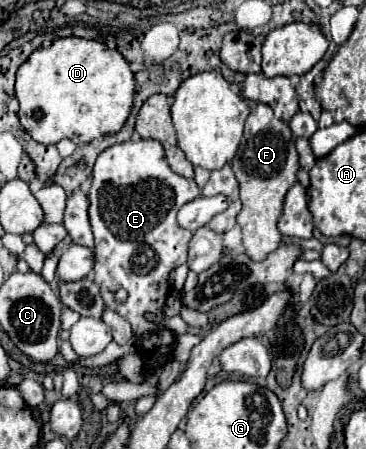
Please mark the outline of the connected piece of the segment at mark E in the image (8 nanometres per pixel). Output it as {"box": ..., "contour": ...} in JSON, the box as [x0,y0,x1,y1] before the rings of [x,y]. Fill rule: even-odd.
{"box":[89,139,201,369],"contour":[[[141,139],[141,141],[123,141],[115,143],[113,147],[105,149],[93,167],[91,175],[91,191],[89,191],[89,219],[95,235],[95,273],[93,279],[101,287],[101,297],[105,301],[105,307],[119,313],[123,319],[127,319],[133,327],[133,335],[137,337],[139,351],[143,355],[143,363],[149,369],[157,369],[163,363],[167,363],[173,355],[173,341],[175,333],[167,327],[161,325],[161,319],[165,319],[165,303],[167,297],[171,295],[171,283],[169,275],[175,267],[187,261],[187,245],[191,241],[191,231],[181,229],[177,225],[177,211],[197,199],[201,195],[201,189],[197,187],[195,181],[185,179],[177,173],[171,171],[163,147],[155,139]],[[123,287],[127,291],[127,301],[125,303],[115,303],[113,293],[115,289]],[[151,313],[157,317],[157,321],[147,321],[145,315]]]}

